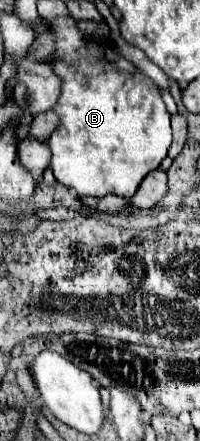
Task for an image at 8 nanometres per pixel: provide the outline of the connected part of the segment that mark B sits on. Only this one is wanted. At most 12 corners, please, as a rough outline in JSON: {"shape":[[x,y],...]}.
{"shape":[[71,16],[61,80],[57,182],[131,198],[171,146],[159,86]]}

